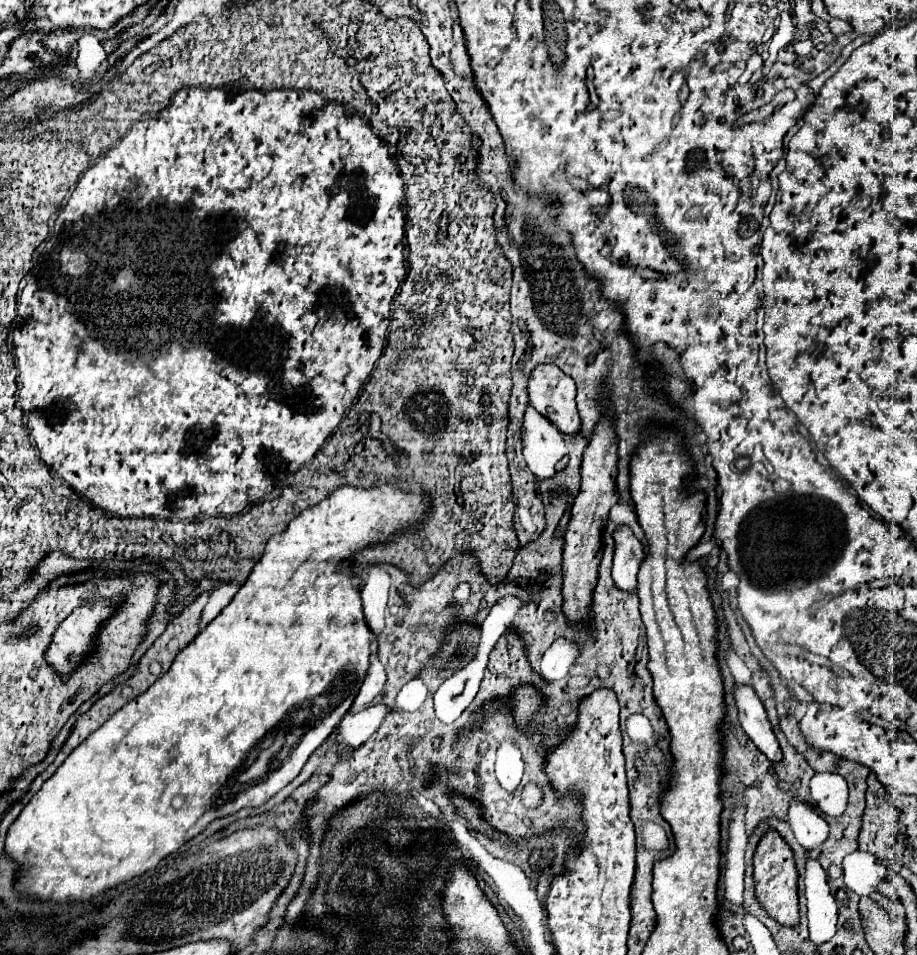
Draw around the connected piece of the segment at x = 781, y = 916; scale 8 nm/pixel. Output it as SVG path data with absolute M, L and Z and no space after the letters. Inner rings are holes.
M770 828L758 848L754 852L754 890L762 908L782 926L798 926L800 924L800 908L798 908L798 870L794 862L794 852L786 844L786 840Z

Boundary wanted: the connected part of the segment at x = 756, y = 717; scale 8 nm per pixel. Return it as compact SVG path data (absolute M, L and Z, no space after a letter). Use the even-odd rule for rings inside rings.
M734 682L734 700L736 700L736 708L738 708L738 720L744 728L744 732L748 734L748 738L760 748L760 752L764 752L768 756L768 760L778 762L782 758L780 746L778 746L778 740L768 722L766 710L764 710L760 698L756 696L754 688Z

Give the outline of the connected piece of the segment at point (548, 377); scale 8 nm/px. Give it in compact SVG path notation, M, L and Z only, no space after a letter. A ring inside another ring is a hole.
M538 364L528 380L530 404L552 420L558 430L576 434L580 430L580 416L576 410L576 384L554 364Z

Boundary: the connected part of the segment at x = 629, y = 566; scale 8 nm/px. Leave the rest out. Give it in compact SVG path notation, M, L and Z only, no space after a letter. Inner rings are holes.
M620 526L614 532L614 540L616 540L616 550L614 550L612 578L620 590L636 592L636 576L646 556L644 548L630 530L630 526Z

